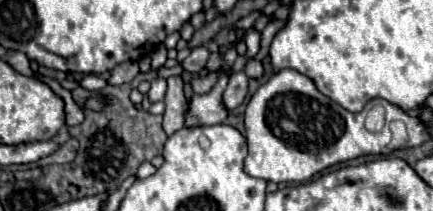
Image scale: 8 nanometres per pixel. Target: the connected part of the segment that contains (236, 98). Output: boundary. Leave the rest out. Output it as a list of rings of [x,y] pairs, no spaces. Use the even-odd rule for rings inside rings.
[[[238,71],[238,73],[232,73],[230,75],[230,81],[228,81],[228,87],[224,91],[224,105],[226,109],[236,109],[244,97],[246,97],[246,91],[248,91],[248,77],[244,71]]]

